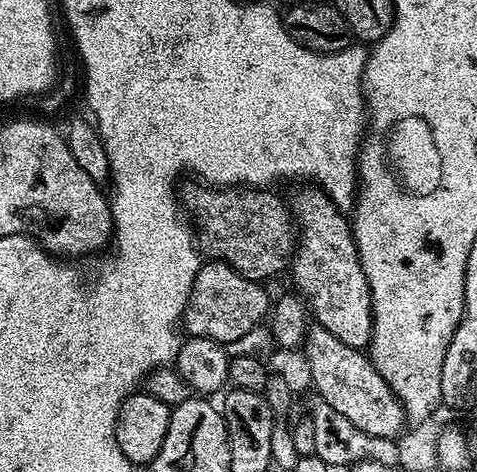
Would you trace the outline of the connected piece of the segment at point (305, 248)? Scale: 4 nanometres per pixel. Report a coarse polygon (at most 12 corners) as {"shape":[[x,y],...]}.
{"shape":[[316,185],[290,198],[290,264],[311,318],[372,341],[372,298],[349,216]]}

